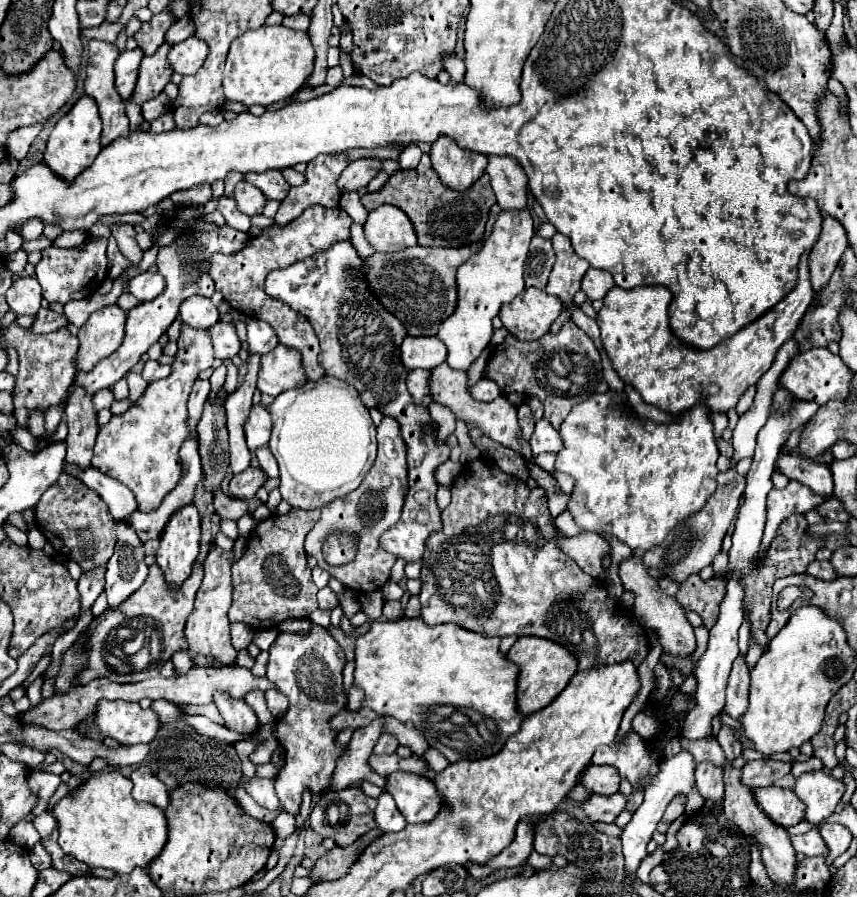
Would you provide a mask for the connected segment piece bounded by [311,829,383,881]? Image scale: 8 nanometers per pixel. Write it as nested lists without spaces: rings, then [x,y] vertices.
[[[373,829],[365,837],[357,839],[353,845],[349,845],[345,849],[341,849],[341,847],[333,849],[329,855],[325,855],[319,861],[313,863],[313,867],[311,867],[311,879],[313,881],[333,881],[333,879],[339,879],[341,875],[349,873],[349,867],[359,859],[361,851],[365,851],[365,847],[373,839],[377,839],[381,835],[383,835],[383,831]]]

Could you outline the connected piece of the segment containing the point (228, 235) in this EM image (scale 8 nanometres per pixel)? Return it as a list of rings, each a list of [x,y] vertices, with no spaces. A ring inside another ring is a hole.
[[[197,205],[175,207],[169,213],[165,213],[165,219],[167,219],[167,227],[177,231],[177,237],[173,239],[171,245],[159,247],[157,261],[155,261],[157,273],[163,275],[163,279],[165,279],[165,289],[153,301],[139,303],[137,307],[133,307],[127,313],[125,341],[113,355],[109,355],[101,363],[97,363],[93,371],[79,373],[75,377],[77,385],[85,387],[89,393],[95,393],[95,391],[99,391],[103,387],[113,387],[119,379],[123,379],[133,369],[133,365],[147,353],[147,349],[155,341],[159,341],[159,337],[179,317],[179,305],[187,297],[197,295],[197,293],[205,293],[205,297],[211,297],[215,293],[213,279],[209,277],[209,259],[211,259],[213,253],[233,255],[233,253],[239,251],[239,247],[243,247],[249,241],[249,233],[237,231],[237,229],[233,229],[229,225],[217,227],[215,223],[203,221],[203,213],[197,211]],[[189,223],[193,223],[193,225],[189,225]]]

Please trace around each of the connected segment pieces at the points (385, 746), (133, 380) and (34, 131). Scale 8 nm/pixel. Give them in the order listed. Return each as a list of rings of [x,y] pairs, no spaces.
[[[381,735],[381,739],[377,741],[377,745],[375,745],[375,749],[373,749],[373,753],[375,755],[383,755],[383,753],[395,753],[397,751],[397,747],[399,747],[399,741],[397,741],[397,737],[393,737],[393,735]]]
[[[129,373],[127,377],[127,383],[129,383],[129,391],[131,391],[131,395],[129,395],[129,401],[131,401],[131,405],[135,405],[137,401],[139,401],[139,397],[143,395],[143,391],[147,389],[147,381],[139,375],[139,373]]]
[[[45,123],[31,125],[31,127],[23,127],[23,129],[15,131],[15,133],[11,133],[11,135],[9,135],[9,141],[7,141],[7,151],[9,151],[9,155],[15,157],[17,161],[25,159],[25,155],[27,155],[27,151],[29,151],[31,143],[33,143],[35,137],[41,133],[43,125],[45,125]]]

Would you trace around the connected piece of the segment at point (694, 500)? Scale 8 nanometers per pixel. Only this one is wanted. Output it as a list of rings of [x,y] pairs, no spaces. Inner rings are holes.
[[[609,391],[605,395],[593,395],[585,403],[573,407],[569,417],[561,423],[559,433],[563,437],[563,449],[557,453],[555,471],[567,473],[577,481],[569,503],[573,519],[585,531],[599,535],[611,533],[633,551],[641,547],[647,551],[659,545],[677,523],[699,511],[717,487],[715,475],[719,453],[715,447],[711,411],[705,403],[687,409],[677,421],[655,423],[639,417],[615,391]]]

